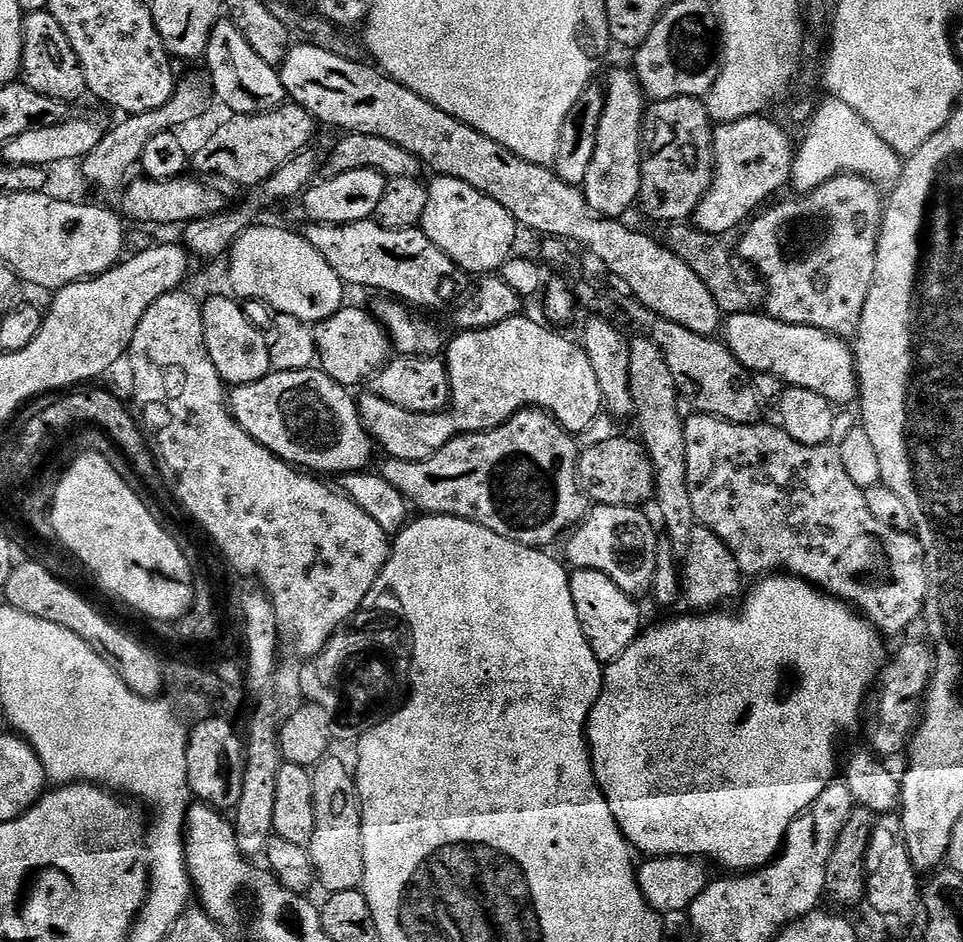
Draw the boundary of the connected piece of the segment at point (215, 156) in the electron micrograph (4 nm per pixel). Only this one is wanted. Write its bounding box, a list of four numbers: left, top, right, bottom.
[190,102,316,190]

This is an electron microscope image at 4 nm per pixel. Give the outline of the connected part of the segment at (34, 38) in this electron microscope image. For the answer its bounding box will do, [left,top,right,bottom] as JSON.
[20,10,85,102]

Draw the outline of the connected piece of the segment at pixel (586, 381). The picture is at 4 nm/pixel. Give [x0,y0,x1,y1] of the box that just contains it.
[359,314,602,462]

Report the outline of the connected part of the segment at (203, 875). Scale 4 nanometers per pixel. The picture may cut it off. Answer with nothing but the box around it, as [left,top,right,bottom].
[184,803,246,921]

